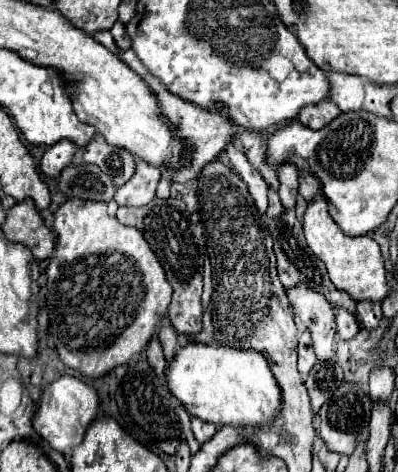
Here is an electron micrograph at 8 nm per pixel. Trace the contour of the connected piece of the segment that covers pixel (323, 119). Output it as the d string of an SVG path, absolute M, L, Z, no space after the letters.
M325 100L325 102L319 102L317 106L311 106L311 104L303 106L299 112L299 122L313 130L319 130L327 126L331 120L335 120L339 114L341 114L339 106L333 104L331 100Z

